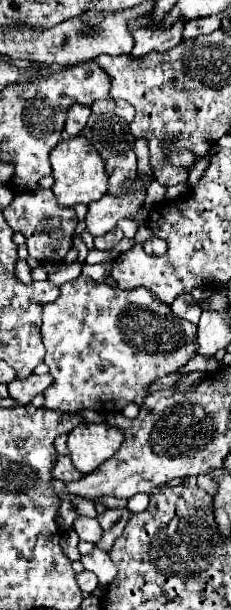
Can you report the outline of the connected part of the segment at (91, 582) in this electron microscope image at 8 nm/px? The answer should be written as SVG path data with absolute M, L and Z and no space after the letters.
M84 571L84 573L76 575L76 577L78 577L78 585L80 585L80 589L82 589L84 593L92 593L92 591L98 587L98 577L96 577L94 573Z

